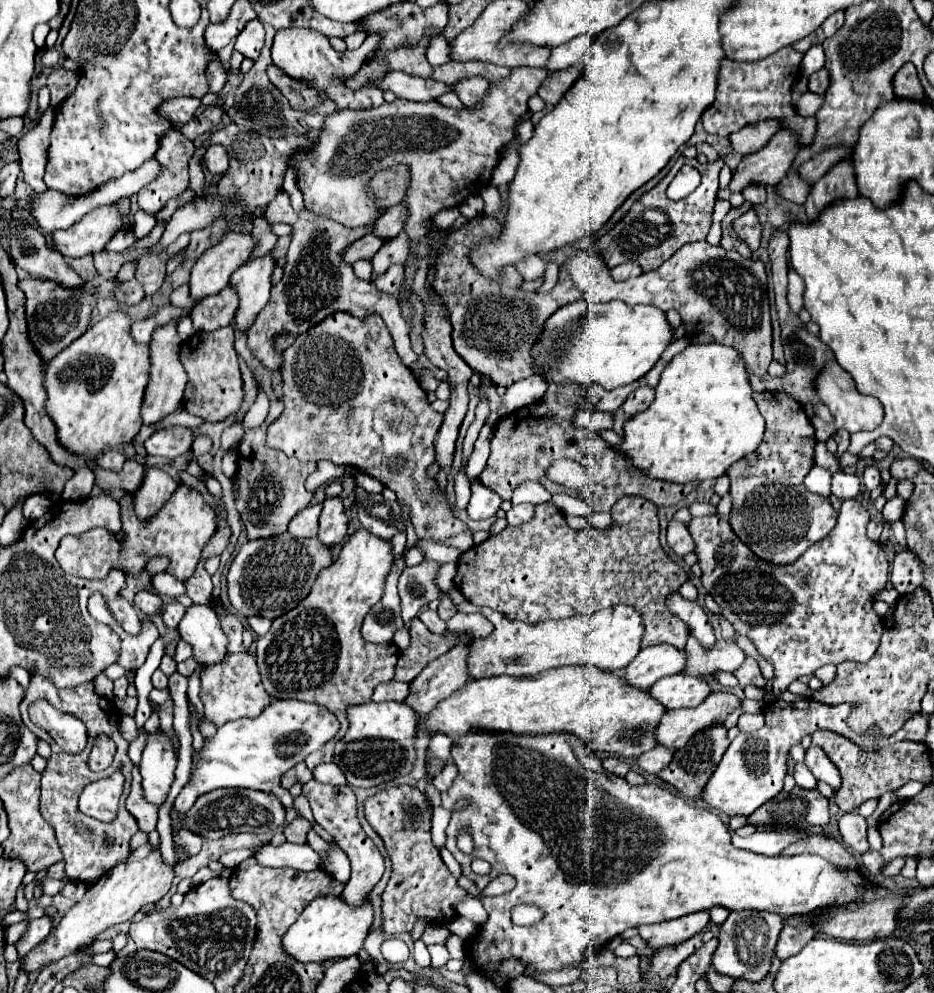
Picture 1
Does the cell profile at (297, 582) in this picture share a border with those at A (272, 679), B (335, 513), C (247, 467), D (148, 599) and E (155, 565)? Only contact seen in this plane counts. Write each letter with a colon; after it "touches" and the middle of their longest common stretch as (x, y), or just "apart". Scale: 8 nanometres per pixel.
A: touches (306, 595)
B: touches (323, 542)
C: touches (267, 537)
D: apart
E: apart

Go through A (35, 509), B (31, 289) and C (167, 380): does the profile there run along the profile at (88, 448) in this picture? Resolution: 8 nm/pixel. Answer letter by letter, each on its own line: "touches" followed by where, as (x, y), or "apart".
A: apart
B: touches (71, 342)
C: touches (146, 384)

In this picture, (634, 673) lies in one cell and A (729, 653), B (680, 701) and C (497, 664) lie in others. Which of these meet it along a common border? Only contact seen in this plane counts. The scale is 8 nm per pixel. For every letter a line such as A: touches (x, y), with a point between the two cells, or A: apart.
A: touches (685, 660)
B: touches (662, 677)
C: touches (630, 661)

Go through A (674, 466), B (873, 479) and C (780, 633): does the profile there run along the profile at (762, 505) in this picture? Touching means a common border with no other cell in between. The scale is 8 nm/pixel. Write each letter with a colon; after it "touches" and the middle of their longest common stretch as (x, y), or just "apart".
A: touches (763, 432)
B: apart
C: touches (771, 562)

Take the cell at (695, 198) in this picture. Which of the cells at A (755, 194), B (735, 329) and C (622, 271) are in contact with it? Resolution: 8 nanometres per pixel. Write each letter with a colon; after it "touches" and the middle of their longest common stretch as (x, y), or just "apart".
A: apart
B: touches (667, 258)
C: touches (629, 261)

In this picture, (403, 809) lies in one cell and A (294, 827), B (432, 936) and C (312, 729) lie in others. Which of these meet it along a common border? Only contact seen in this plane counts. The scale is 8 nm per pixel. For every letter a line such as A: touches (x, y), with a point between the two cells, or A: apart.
A: apart
B: touches (436, 924)
C: apart

